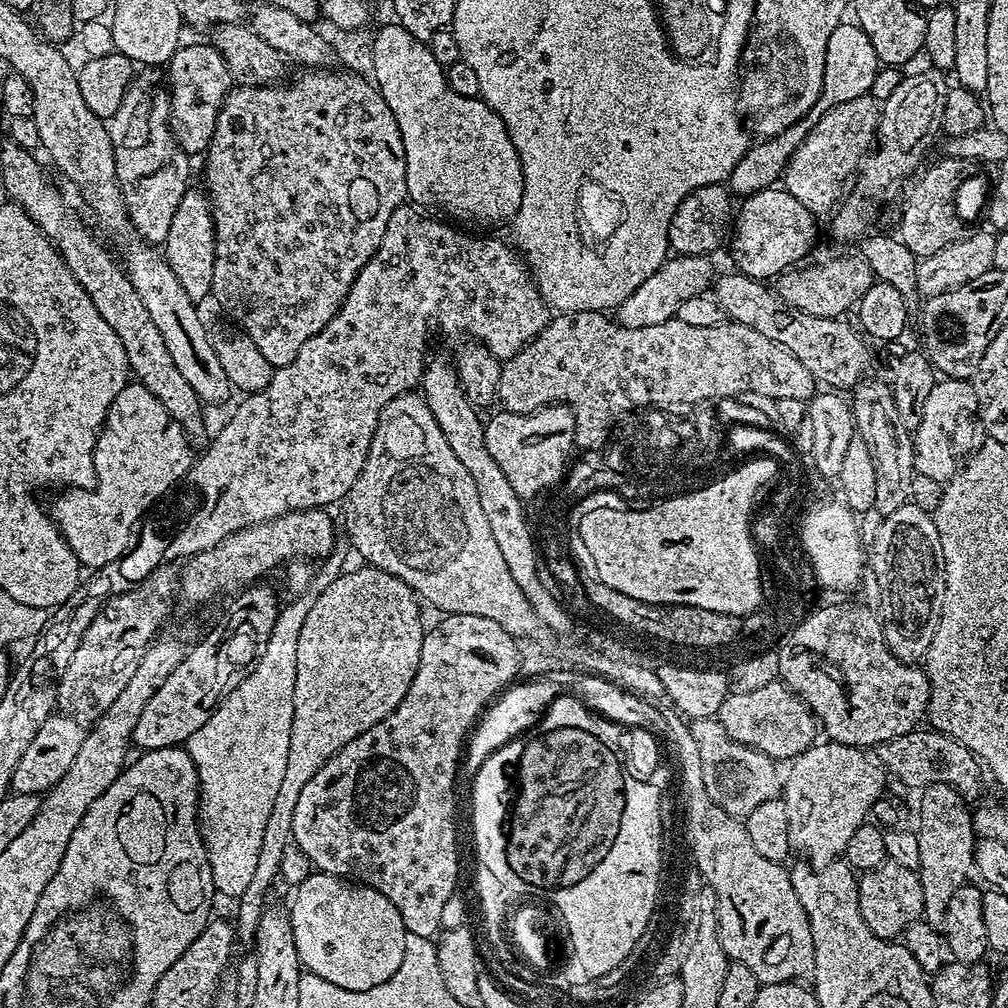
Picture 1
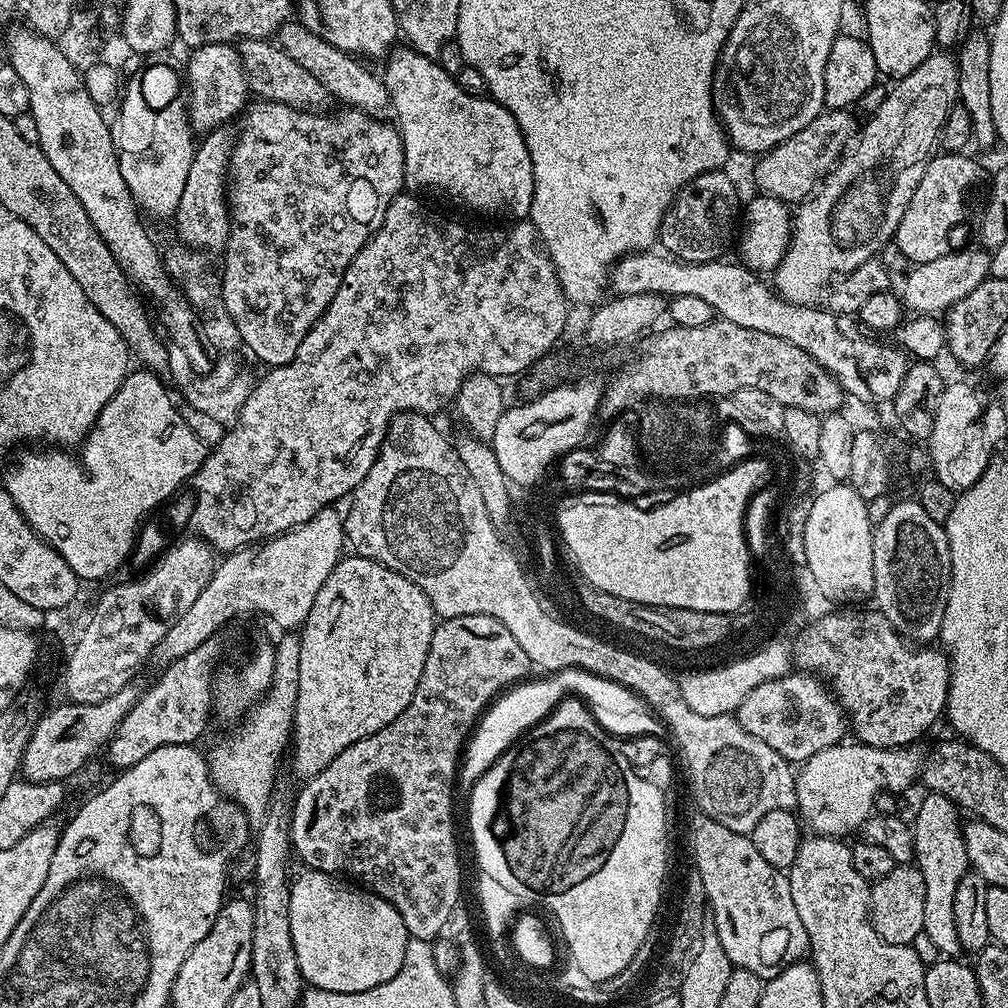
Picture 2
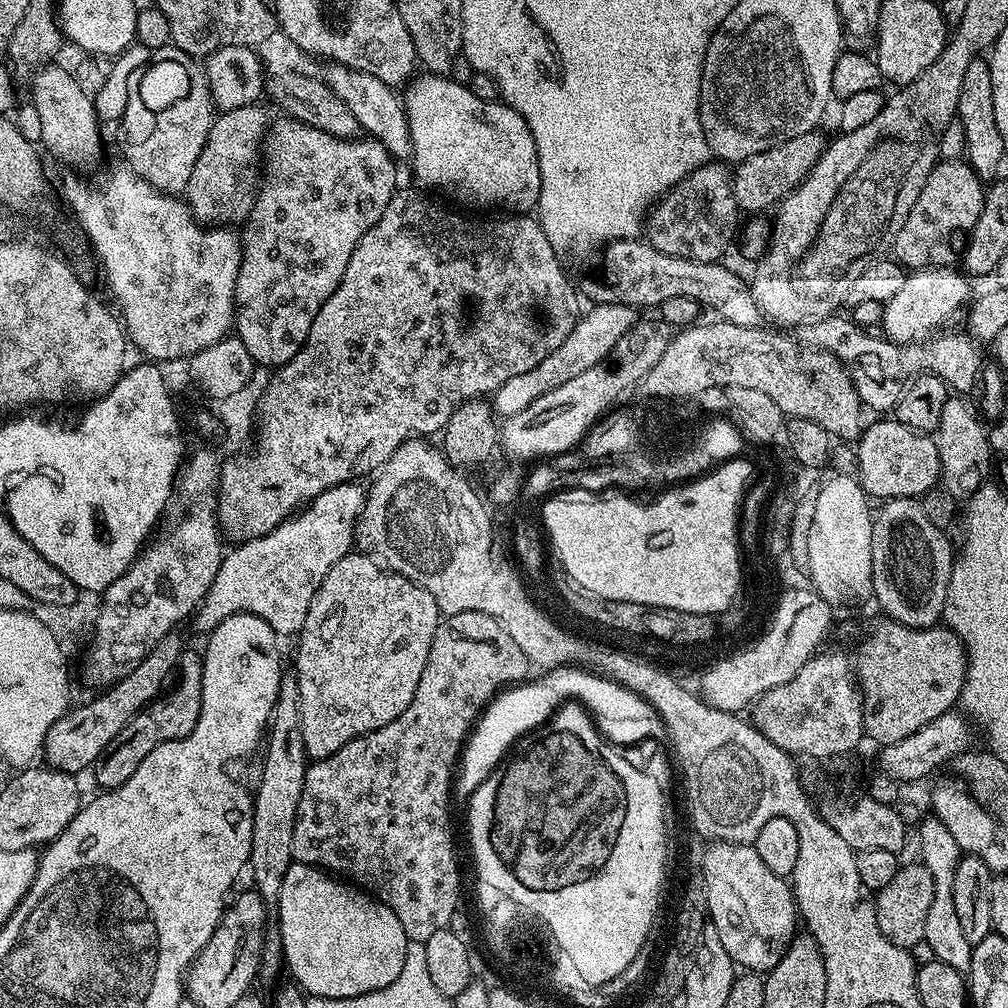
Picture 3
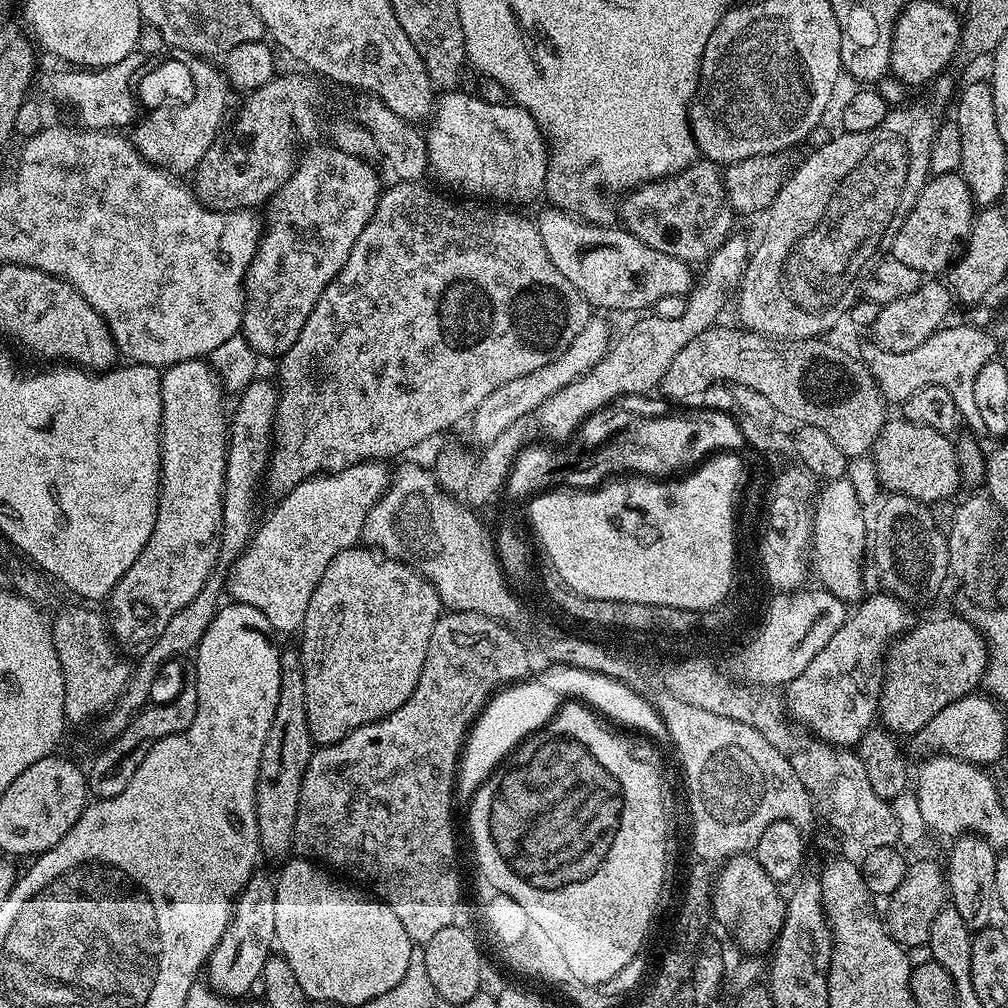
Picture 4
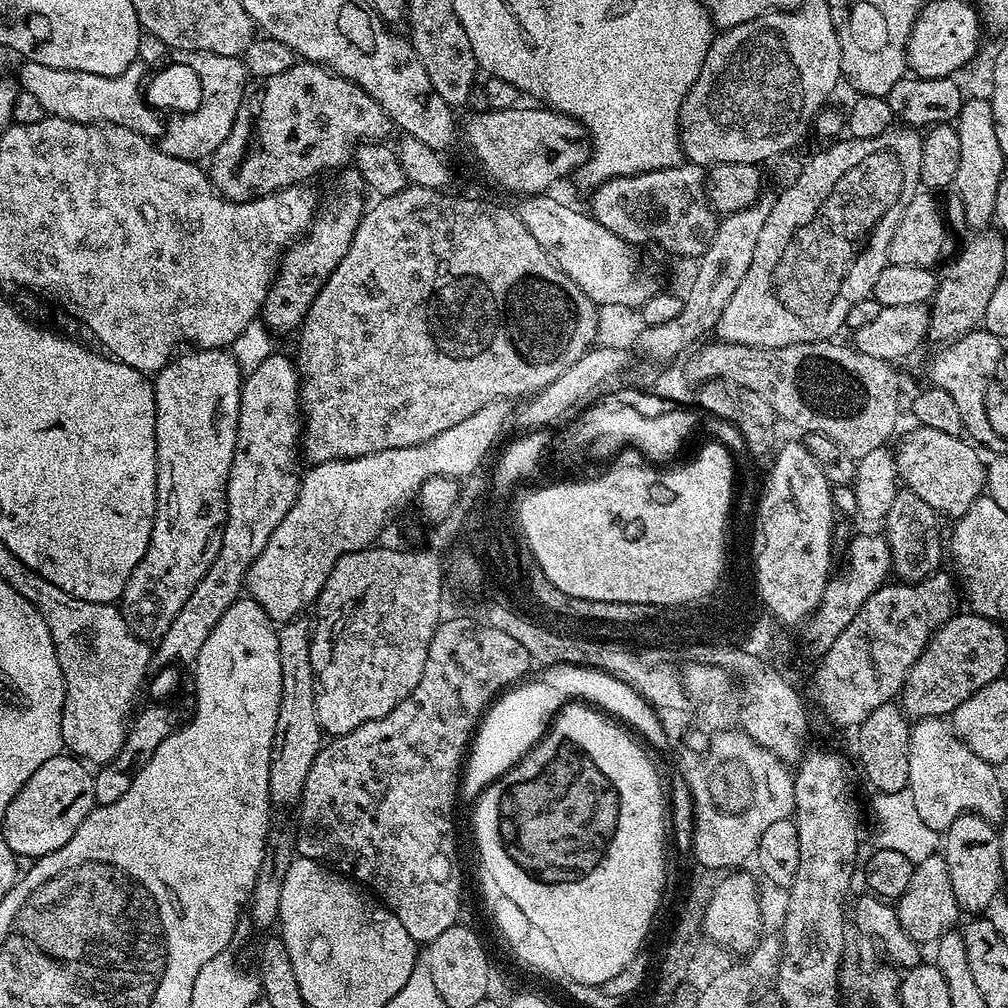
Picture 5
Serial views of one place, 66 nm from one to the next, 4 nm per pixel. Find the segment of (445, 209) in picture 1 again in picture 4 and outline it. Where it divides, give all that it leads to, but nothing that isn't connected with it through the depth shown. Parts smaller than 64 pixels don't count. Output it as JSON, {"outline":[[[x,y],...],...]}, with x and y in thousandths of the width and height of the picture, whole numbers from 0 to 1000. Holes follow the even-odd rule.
{"outline":[[[444,89],[438,95],[440,96],[432,100],[424,124],[426,127],[423,127],[425,171],[433,174],[434,181],[441,183],[448,190],[457,190],[460,194],[477,194],[480,197],[477,199],[491,200],[496,204],[516,204],[512,202],[524,202],[527,198],[537,197],[546,148],[531,117],[522,108],[507,101],[478,101],[475,94],[455,89]]]}

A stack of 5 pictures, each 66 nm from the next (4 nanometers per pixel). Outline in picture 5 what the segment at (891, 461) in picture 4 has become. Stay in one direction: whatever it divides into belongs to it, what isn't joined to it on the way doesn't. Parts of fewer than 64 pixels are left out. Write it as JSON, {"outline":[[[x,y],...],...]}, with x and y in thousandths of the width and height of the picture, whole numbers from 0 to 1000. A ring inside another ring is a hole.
{"outline":[[[912,423],[906,426],[887,444],[892,479],[900,487],[911,490],[934,513],[949,514],[958,510],[977,487],[977,457],[972,457],[969,445],[955,432],[935,431],[935,427]]]}

